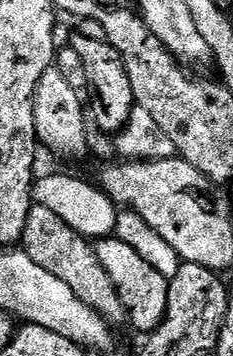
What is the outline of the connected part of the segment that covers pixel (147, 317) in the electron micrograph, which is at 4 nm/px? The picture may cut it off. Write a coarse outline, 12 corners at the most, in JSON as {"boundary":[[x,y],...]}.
{"boundary":[[110,235],[95,245],[141,335],[159,327],[169,277]]}

